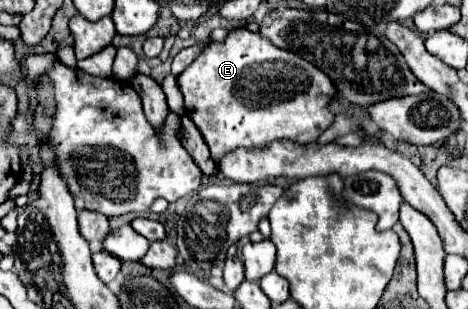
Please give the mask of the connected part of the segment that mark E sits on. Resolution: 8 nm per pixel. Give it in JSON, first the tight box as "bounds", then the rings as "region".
{"bounds":[178,29,338,161],"region":[[[234,29],[222,43],[210,43],[204,53],[200,53],[200,57],[196,57],[196,61],[178,77],[178,87],[184,95],[186,113],[200,129],[214,161],[220,161],[236,147],[264,147],[278,139],[314,143],[334,121],[334,113],[328,105],[338,93],[332,79],[318,67],[296,53],[274,47],[268,39],[262,39],[258,33],[248,29]]]}

